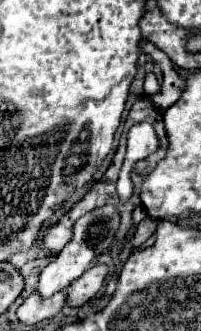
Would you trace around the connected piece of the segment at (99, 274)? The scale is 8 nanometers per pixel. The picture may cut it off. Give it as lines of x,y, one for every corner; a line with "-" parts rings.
95,263
87,273
83,273
83,277
79,277
77,281
73,281
67,289
67,303
69,305
83,305
87,301
91,301
99,289
105,285
109,275
109,265
105,263

